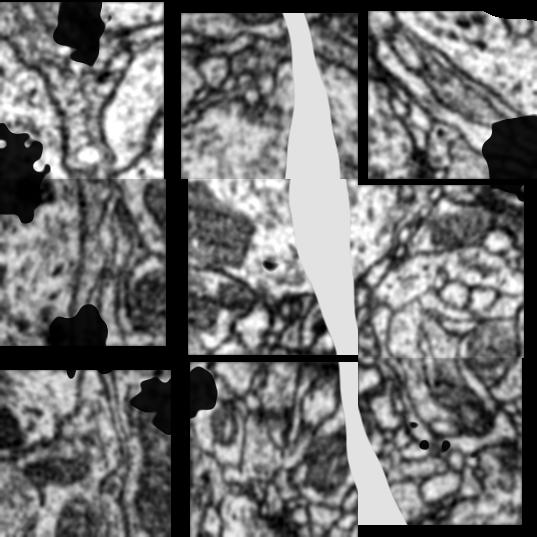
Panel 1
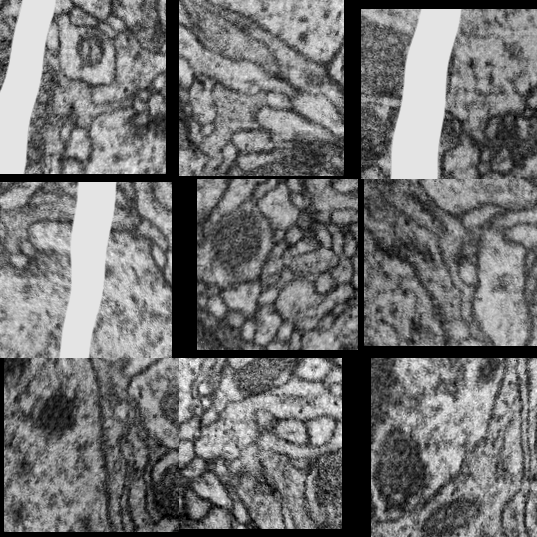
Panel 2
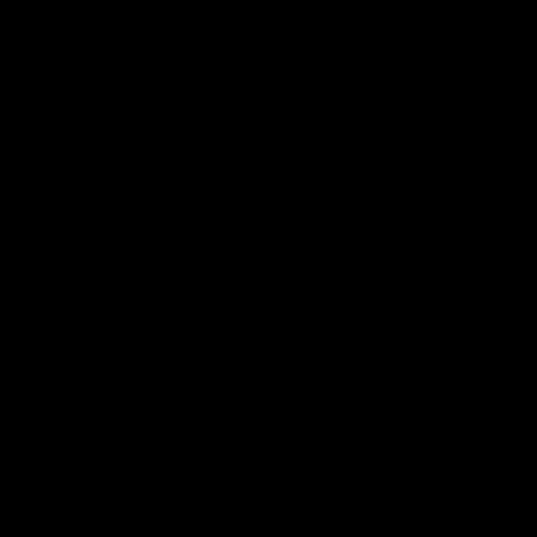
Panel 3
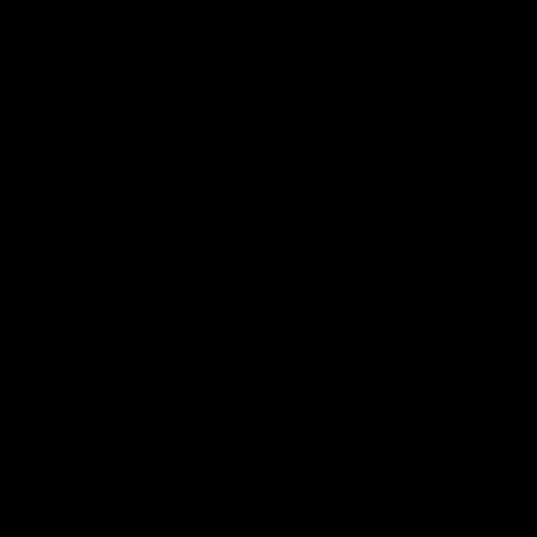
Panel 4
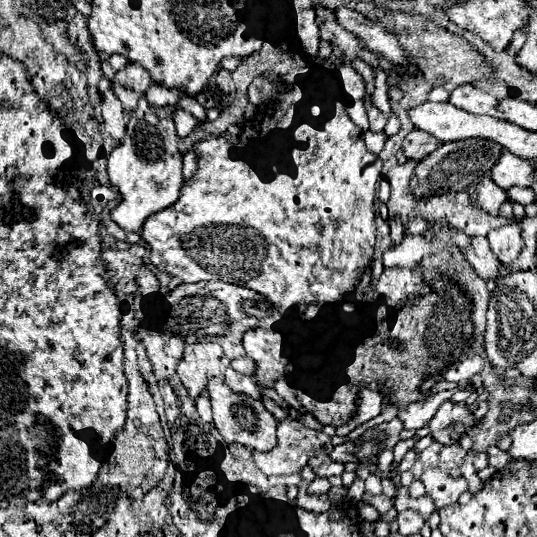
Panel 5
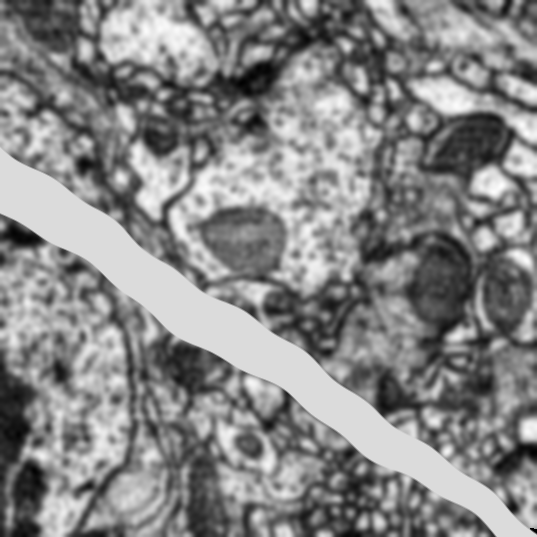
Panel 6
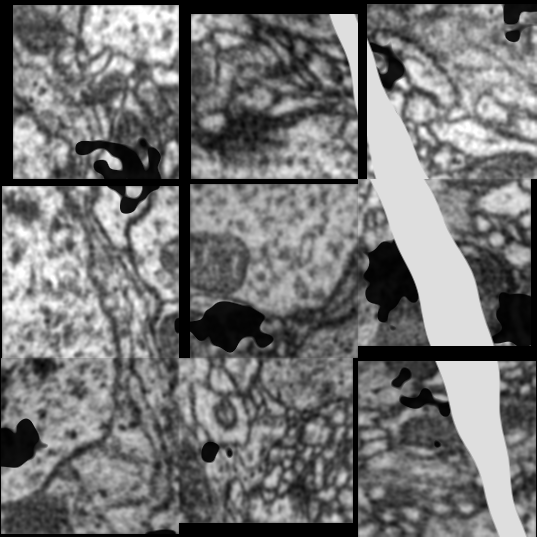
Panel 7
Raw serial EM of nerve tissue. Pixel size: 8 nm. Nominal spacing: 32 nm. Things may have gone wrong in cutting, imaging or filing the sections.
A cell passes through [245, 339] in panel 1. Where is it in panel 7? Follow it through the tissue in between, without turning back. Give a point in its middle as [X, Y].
[240, 358]

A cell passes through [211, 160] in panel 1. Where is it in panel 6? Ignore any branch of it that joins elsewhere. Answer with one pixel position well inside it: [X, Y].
[305, 194]

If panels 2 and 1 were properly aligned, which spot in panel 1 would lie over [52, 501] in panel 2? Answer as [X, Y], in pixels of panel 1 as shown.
[22, 272]

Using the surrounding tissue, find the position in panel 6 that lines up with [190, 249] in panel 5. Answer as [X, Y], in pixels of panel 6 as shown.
[210, 240]

